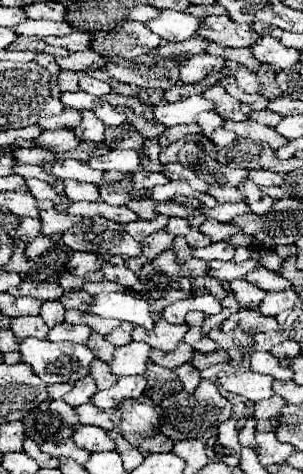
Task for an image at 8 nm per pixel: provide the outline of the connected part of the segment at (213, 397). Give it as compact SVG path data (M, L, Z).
M161 374L159 380L167 382L167 386L171 386L171 384L175 386L175 390L173 390L171 394L167 394L167 396L159 402L159 406L163 408L161 434L165 434L165 436L171 438L171 440L185 440L185 438L187 438L187 440L209 440L209 438L215 438L219 424L225 422L225 420L229 420L231 414L233 414L233 412L231 412L231 402L229 402L225 396L221 396L219 388L217 388L211 380L201 380L201 384L199 384L195 396L193 396L193 394L187 394L187 392L181 388L177 376L175 376L175 380L173 380L173 378L167 380L167 378L163 378L163 374Z

